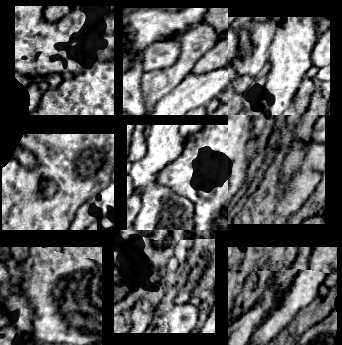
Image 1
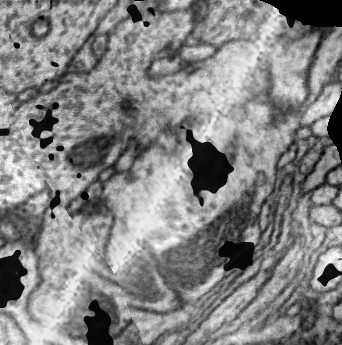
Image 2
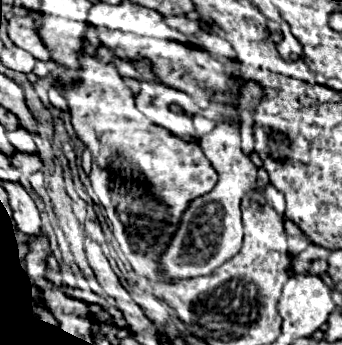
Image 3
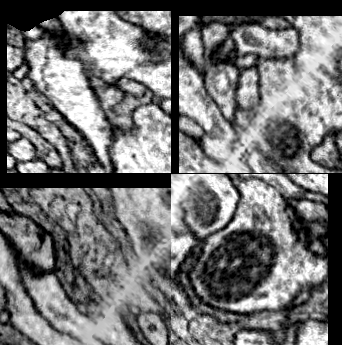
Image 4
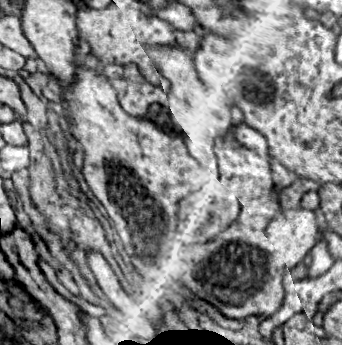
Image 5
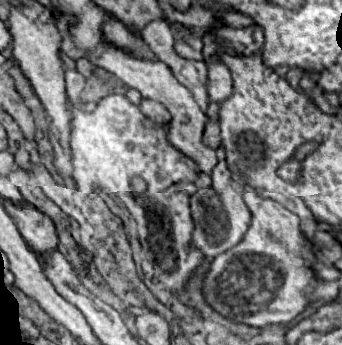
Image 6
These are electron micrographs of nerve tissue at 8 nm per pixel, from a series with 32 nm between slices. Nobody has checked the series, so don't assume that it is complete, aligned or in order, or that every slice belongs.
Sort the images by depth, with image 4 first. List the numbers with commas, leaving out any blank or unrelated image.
4, 6, 1, 5, 3, 2

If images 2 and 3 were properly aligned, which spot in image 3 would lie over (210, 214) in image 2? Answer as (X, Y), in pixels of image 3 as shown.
(144, 155)

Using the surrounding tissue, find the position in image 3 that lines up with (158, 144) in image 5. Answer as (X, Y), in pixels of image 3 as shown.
(173, 146)

